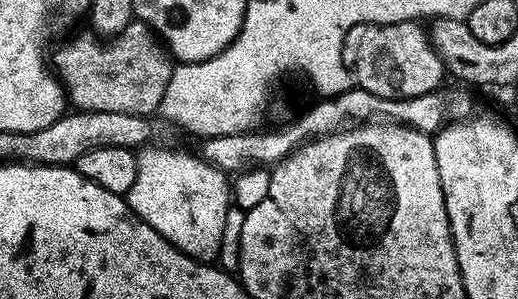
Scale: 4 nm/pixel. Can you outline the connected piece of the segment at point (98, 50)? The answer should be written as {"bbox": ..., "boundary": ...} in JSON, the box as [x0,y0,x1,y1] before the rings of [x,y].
{"bbox":[56,19,174,117],"boundary":[[[135,19],[130,26],[126,26],[126,30],[105,40],[85,30],[81,36],[74,37],[57,54],[56,64],[59,79],[63,83],[67,99],[73,109],[82,112],[106,110],[117,114],[138,114],[151,117],[159,109],[162,98],[166,94],[166,86],[170,86],[174,57],[168,51],[164,41],[152,29],[145,26],[141,20]]]}

